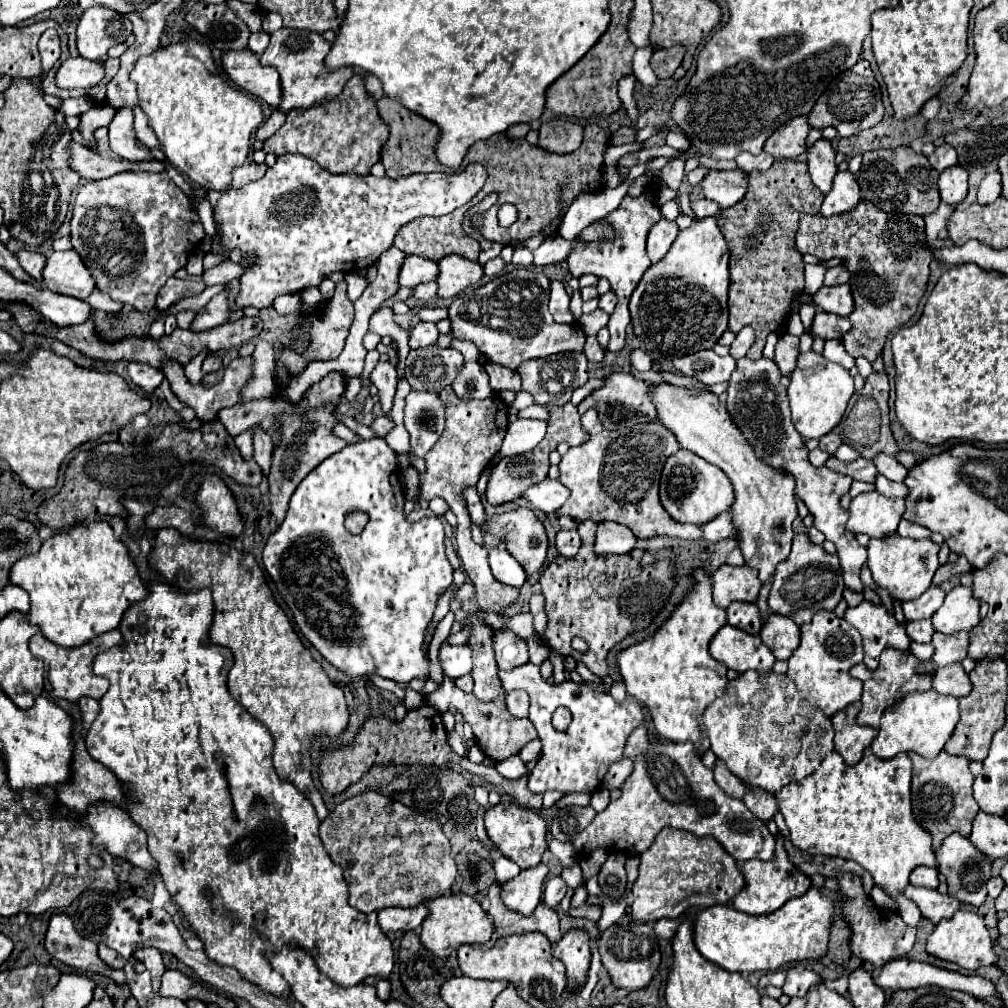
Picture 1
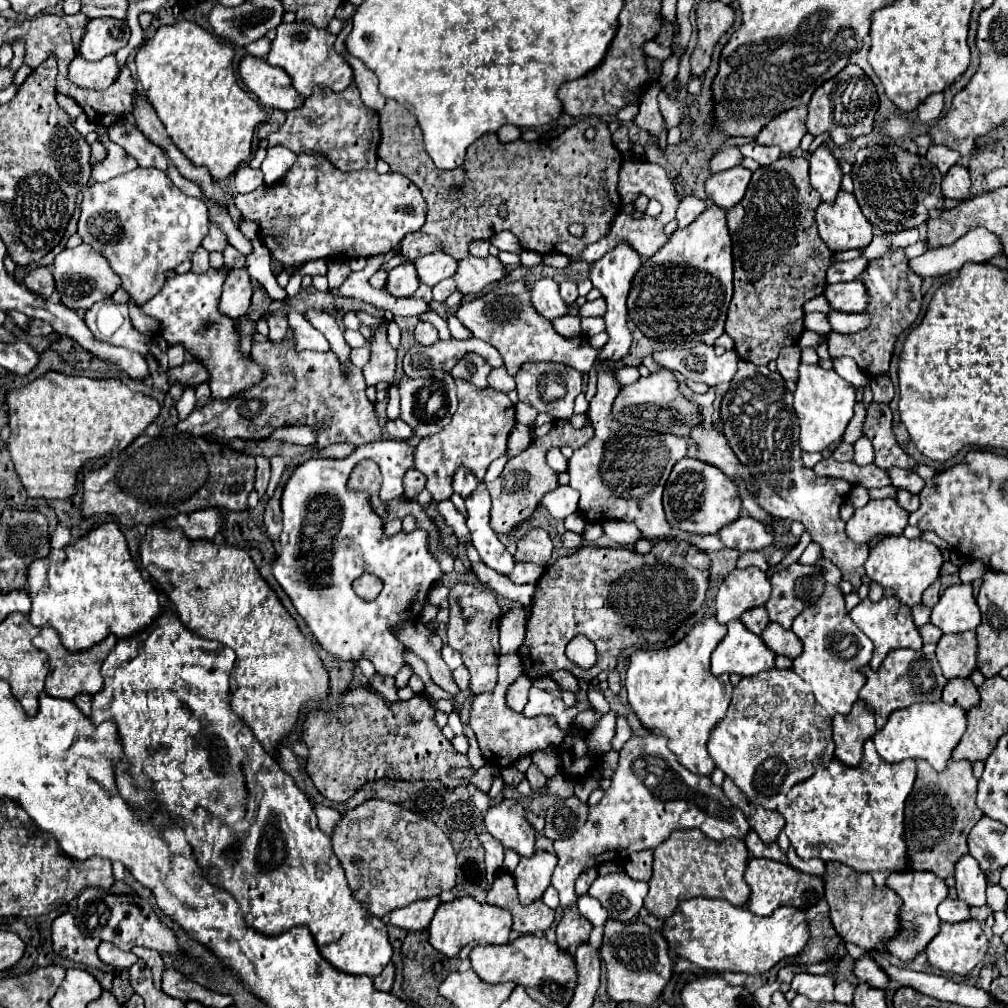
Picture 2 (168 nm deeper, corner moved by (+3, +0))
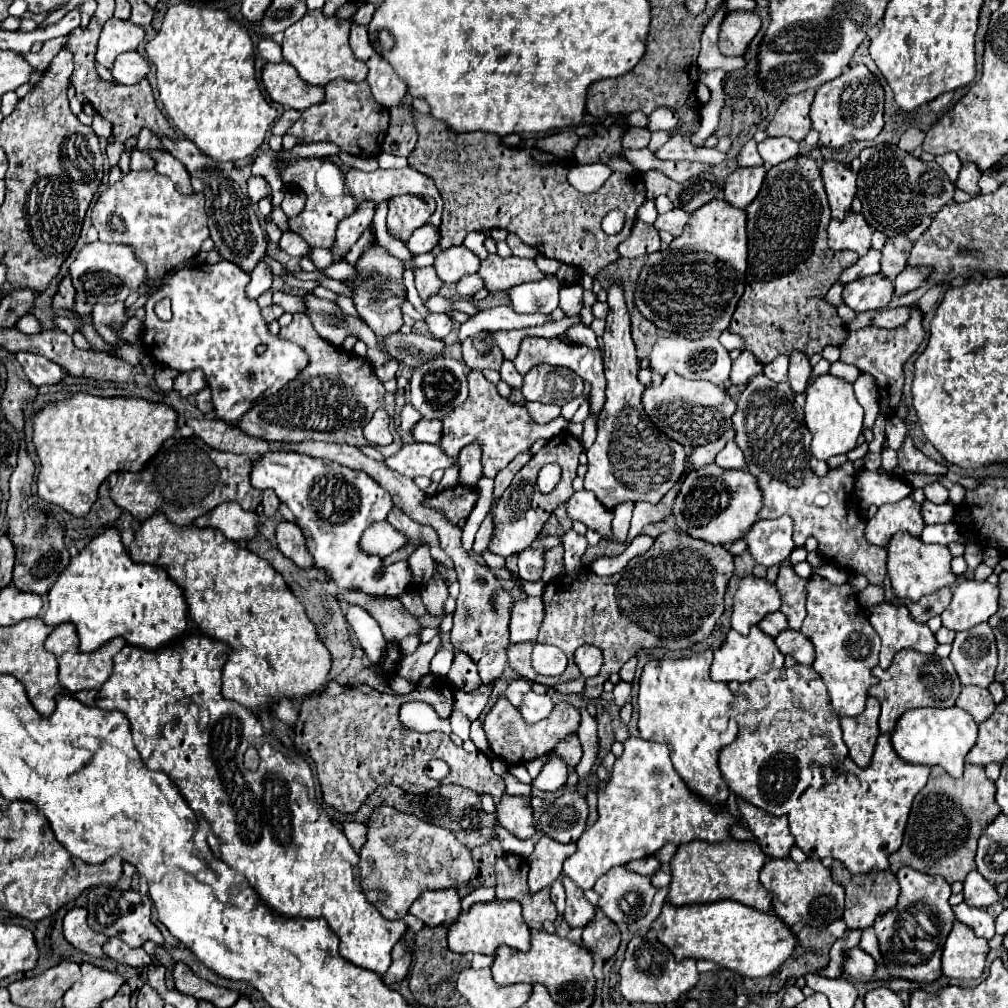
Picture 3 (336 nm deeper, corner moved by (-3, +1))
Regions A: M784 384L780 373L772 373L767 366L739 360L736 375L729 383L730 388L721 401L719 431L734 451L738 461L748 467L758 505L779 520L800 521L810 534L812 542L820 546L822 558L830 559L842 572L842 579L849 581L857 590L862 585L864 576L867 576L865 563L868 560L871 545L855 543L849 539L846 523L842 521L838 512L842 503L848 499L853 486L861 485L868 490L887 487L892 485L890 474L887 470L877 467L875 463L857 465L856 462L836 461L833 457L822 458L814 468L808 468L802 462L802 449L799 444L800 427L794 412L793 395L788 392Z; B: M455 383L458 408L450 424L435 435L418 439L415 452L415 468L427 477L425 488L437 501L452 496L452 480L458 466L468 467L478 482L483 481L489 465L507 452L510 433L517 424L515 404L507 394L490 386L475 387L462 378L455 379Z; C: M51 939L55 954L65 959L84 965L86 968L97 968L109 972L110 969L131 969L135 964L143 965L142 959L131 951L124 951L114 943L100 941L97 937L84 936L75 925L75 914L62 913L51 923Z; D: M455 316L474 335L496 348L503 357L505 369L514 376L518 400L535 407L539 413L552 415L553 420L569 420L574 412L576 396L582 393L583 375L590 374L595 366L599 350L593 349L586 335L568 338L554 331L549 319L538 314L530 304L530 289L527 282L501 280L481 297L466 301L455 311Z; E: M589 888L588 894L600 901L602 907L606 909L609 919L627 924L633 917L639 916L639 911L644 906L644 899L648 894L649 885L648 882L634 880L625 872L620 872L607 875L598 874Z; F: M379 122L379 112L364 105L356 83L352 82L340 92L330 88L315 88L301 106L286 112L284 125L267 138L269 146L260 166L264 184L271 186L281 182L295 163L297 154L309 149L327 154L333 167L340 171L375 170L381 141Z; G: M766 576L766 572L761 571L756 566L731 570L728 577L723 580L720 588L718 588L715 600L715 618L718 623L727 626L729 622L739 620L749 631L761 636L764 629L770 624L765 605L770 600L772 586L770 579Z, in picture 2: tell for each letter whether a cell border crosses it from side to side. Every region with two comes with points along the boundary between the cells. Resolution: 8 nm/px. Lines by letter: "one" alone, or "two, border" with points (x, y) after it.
A: two, border (813, 468), (817, 474), (843, 478), (853, 485)
B: one
C: two, border (101, 942), (96, 947), (97, 956), (110, 968)
D: two, border (583, 374), (575, 368), (559, 362), (527, 361), (515, 373), (515, 376)
E: one
F: two, border (269, 146), (281, 145), (296, 154)
G: two, border (764, 606), (754, 606), (748, 609), (739, 619)

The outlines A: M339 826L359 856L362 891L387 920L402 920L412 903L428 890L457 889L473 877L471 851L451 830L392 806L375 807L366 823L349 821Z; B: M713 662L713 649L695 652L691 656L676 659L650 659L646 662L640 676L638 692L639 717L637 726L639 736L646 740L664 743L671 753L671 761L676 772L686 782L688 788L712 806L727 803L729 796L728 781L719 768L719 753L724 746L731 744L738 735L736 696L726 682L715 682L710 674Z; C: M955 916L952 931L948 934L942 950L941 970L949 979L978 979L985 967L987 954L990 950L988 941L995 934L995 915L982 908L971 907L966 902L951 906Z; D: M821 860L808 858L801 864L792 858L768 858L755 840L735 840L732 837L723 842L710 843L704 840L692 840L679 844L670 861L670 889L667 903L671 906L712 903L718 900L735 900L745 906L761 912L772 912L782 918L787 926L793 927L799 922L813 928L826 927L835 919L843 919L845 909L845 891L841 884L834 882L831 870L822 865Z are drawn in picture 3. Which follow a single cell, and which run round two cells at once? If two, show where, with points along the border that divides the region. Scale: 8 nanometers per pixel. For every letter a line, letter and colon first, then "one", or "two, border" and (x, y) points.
A: two, border (365, 823), (365, 838), (357, 852)
B: one
C: two, border (955, 921), (965, 923), (977, 935), (988, 940)
D: two, border (768, 858), (763, 863), (758, 879), (771, 895), (771, 911)

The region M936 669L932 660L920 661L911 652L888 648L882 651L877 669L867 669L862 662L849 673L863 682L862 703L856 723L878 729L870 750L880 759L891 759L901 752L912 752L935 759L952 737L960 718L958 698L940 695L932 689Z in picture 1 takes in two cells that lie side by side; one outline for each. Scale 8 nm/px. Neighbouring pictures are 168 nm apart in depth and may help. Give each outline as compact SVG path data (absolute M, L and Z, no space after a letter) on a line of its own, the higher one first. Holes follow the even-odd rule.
M893 648L882 651L879 665L875 670L867 669L866 665L862 662L854 665L849 671L850 675L863 682L860 700L862 706L859 714L857 714L856 723L878 729L884 711L889 706L894 705L896 701L900 701L903 695L909 692L922 692L932 689L932 677L935 669L936 665L932 660L920 661L908 650L901 651L900 649Z
M934 689L909 692L884 711L870 750L880 759L891 759L901 752L912 752L927 759L935 759L952 737L959 718L958 698L940 695Z

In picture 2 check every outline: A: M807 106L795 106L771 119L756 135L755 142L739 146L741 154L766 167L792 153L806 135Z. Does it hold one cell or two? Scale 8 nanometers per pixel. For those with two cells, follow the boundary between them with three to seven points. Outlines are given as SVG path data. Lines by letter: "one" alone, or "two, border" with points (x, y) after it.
A: two, border (754, 142), (776, 145), (783, 155)

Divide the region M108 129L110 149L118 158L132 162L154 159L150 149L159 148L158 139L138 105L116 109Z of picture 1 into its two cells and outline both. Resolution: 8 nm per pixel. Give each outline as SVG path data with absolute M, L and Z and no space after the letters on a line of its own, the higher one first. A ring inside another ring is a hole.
M138 105L134 106L132 111L134 115L134 130L137 140L142 142L142 145L145 145L147 148L159 148L158 139L155 136L154 131L150 130L144 111L138 107Z
M122 107L116 109L115 116L109 123L108 129L110 149L118 155L118 158L132 162L154 159L150 148L145 147L142 142L137 140L132 108Z

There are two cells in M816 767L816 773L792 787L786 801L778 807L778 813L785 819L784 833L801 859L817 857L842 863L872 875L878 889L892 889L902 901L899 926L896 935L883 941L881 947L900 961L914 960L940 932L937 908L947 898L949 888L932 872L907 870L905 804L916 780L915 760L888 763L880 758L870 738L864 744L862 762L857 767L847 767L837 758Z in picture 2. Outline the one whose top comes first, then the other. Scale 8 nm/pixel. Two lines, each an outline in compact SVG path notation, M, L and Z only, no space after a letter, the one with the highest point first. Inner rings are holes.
M870 738L864 744L862 762L857 767L847 767L837 758L828 763L818 763L816 767L816 773L792 787L786 801L778 807L778 813L785 819L784 833L796 849L795 853L804 860L817 857L825 862L838 862L855 871L869 873L878 889L886 888L886 879L892 872L907 870L905 804L916 780L915 760L888 763L880 758Z
M914 870L892 872L886 879L886 887L900 897L902 904L898 911L898 931L890 939L883 941L881 947L900 961L909 962L925 952L928 943L940 932L941 920L937 915L937 908L947 898L949 887L932 872Z

